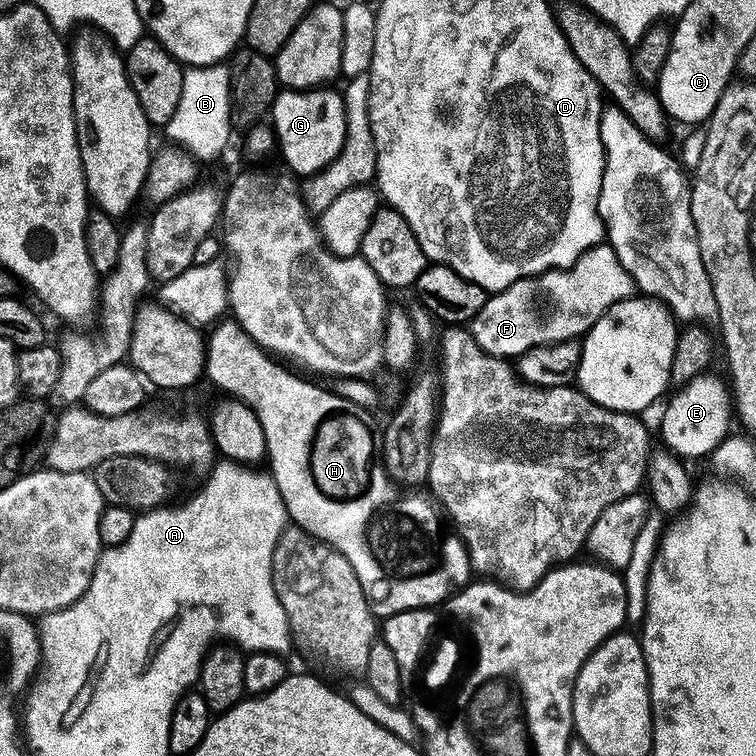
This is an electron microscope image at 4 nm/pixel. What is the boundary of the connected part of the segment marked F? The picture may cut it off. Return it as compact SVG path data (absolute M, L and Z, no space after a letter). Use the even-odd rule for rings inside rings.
M605 242L599 244L597 248L592 248L584 255L581 260L573 266L573 268L563 268L557 272L547 272L541 276L535 276L529 280L523 280L522 282L516 282L514 286L510 286L510 290L505 292L498 292L489 295L486 302L486 310L482 310L482 314L478 314L478 318L472 321L470 325L470 331L472 336L478 342L478 346L486 354L491 356L498 356L501 358L519 358L524 356L528 351L534 350L536 347L550 347L552 345L566 343L568 341L579 341L581 338L587 336L589 330L595 326L602 319L603 316L608 313L611 308L618 306L624 300L631 300L634 296L634 285L630 274L622 266L622 262L618 262L618 254L613 250L612 245Z

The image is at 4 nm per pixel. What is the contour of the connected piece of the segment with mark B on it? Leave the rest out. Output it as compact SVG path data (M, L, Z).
M224 64L212 68L188 68L184 74L182 103L166 129L171 143L196 157L197 161L216 160L234 137L232 126L232 74Z

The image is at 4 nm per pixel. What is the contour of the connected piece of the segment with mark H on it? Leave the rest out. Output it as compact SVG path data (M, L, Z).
M228 318L217 323L211 329L211 332L207 337L207 383L210 382L214 387L221 388L224 394L229 397L244 401L254 410L254 414L258 414L258 418L262 422L262 429L265 431L266 446L268 447L267 459L270 463L272 462L270 475L276 479L276 485L282 494L284 505L288 511L289 521L295 527L301 528L302 531L310 534L314 539L321 540L323 544L328 544L334 550L338 550L338 554L342 554L346 558L346 562L350 562L350 566L354 566L354 574L358 574L358 582L362 582L362 590L377 617L387 618L394 614L402 614L406 610L418 610L419 608L439 609L439 604L440 607L447 605L457 590L467 588L469 584L473 583L472 559L468 557L468 548L459 535L446 523L445 513L439 503L427 491L402 490L401 485L397 484L391 474L388 473L388 468L384 465L382 440L378 435L378 428L376 432L375 422L372 421L374 420L373 413L367 412L362 406L358 406L352 401L347 401L346 398L342 398L335 390L327 392L326 389L319 388L318 385L311 384L310 381L303 380L302 377L295 376L294 373L287 372L284 368L279 368L279 366L284 366L277 363L263 348L259 348L246 334L246 330L242 330L242 326L236 323L235 319Z

